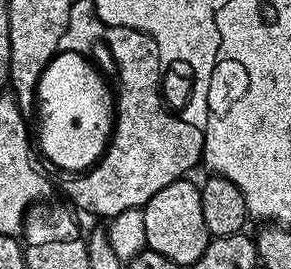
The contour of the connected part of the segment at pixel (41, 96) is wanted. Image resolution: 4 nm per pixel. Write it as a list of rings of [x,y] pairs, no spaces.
[[[69,49],[62,50],[48,63],[46,69],[40,75],[39,83],[36,86],[36,98],[34,100],[34,115],[38,117],[38,139],[36,135],[36,143],[40,145],[41,151],[45,157],[56,167],[68,171],[64,173],[82,173],[90,167],[95,166],[97,160],[107,150],[108,144],[111,142],[111,136],[115,124],[115,94],[112,88],[108,87],[105,79],[100,75],[99,71],[80,53],[76,51],[69,51]]]

